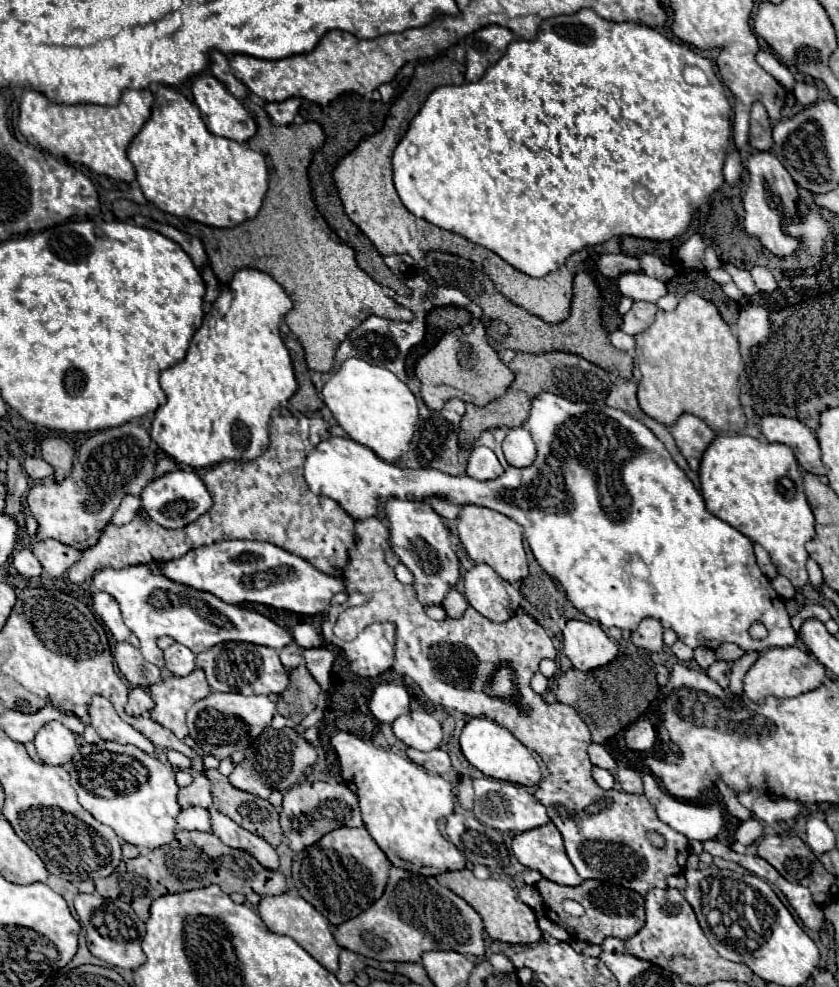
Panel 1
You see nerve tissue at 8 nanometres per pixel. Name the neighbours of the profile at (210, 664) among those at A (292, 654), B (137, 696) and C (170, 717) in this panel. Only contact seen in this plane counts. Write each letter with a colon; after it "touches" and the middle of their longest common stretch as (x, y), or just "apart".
A: touches (281, 662)
B: apart
C: touches (205, 677)

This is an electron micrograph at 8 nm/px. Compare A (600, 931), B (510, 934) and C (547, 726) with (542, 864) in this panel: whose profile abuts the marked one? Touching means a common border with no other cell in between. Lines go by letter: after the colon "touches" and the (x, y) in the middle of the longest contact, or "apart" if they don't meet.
A: touches (560, 883)
B: apart
C: touches (565, 850)

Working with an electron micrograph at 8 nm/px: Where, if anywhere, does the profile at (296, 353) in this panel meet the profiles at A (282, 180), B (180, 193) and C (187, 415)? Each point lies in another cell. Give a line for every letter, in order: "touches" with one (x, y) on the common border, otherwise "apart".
A: touches (302, 348)
B: apart
C: touches (292, 368)

